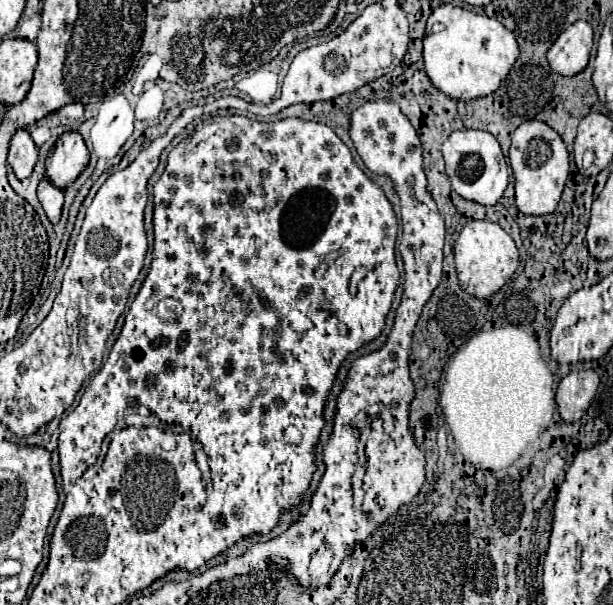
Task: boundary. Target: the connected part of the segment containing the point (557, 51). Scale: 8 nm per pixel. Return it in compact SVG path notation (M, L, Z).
M578 20L570 24L550 46L548 64L562 76L576 76L586 68L592 46L592 26L584 20Z

